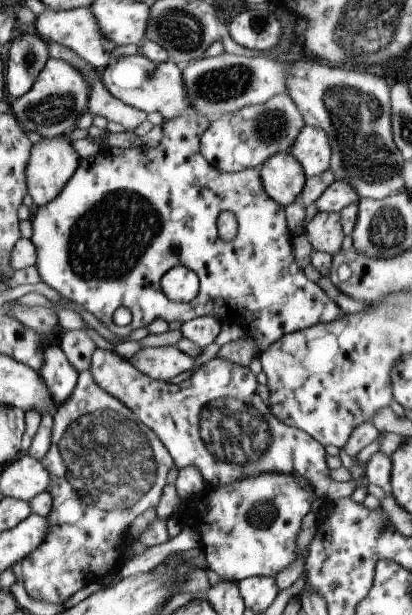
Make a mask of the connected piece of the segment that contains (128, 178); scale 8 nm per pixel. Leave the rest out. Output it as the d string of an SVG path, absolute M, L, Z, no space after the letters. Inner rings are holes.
M191 107L185 110L185 113L177 118L173 118L164 122L163 137L158 146L147 147L137 146L131 148L113 148L113 162L111 162L111 152L103 150L96 157L80 160L80 166L66 184L65 188L55 197L49 204L45 206L34 207L32 209L33 233L31 242L36 248L36 267L39 276L47 286L56 290L62 298L80 304L83 309L94 314L113 334L118 338L128 338L133 330L149 326L153 320L165 320L165 322L181 322L181 324L190 320L202 317L212 316L220 320L222 324L235 324L241 326L257 344L259 353L265 352L271 344L279 342L279 338L283 338L285 334L293 334L317 324L325 324L337 322L339 318L345 316L345 312L341 312L337 302L329 298L327 294L317 285L307 278L303 268L297 265L293 253L292 242L294 235L289 232L287 221L285 218L285 207L275 202L267 193L264 192L261 182L261 172L257 169L247 169L243 172L224 173L223 171L211 166L201 152L201 136L211 120L206 116L197 114ZM223 210L230 210L235 214L239 224L239 232L233 240L223 240L217 232L217 218ZM176 266L184 266L194 270L200 280L200 290L197 296L189 302L173 302L165 296L161 288L161 278L165 276L165 272ZM117 308L127 308L132 314L131 323L126 326L118 326L113 321L113 312Z

